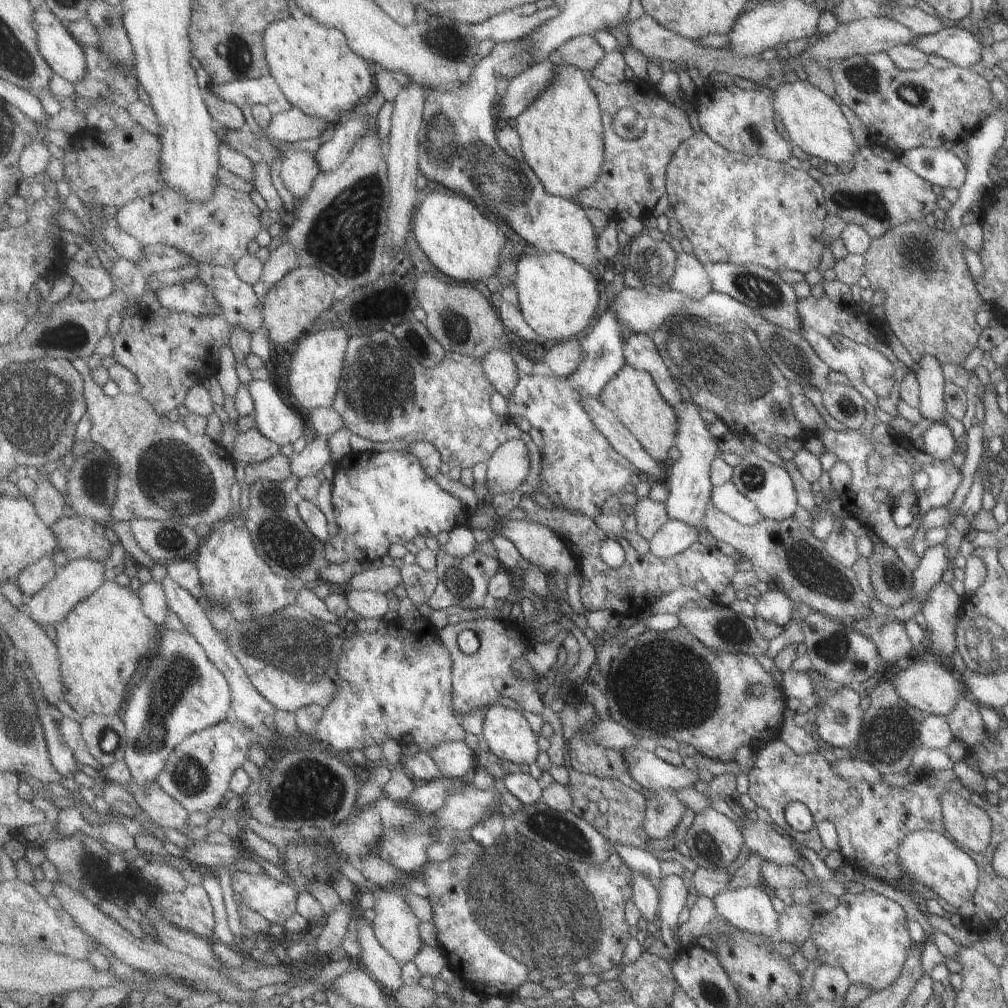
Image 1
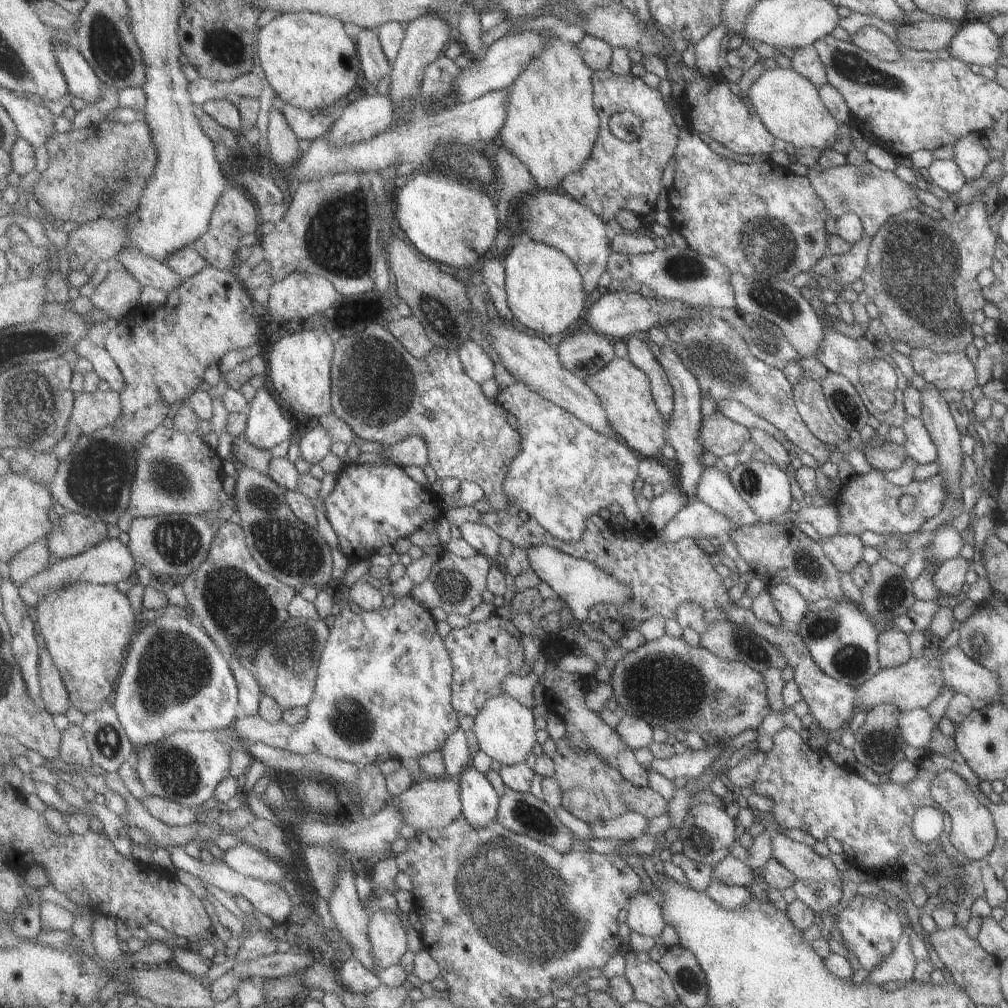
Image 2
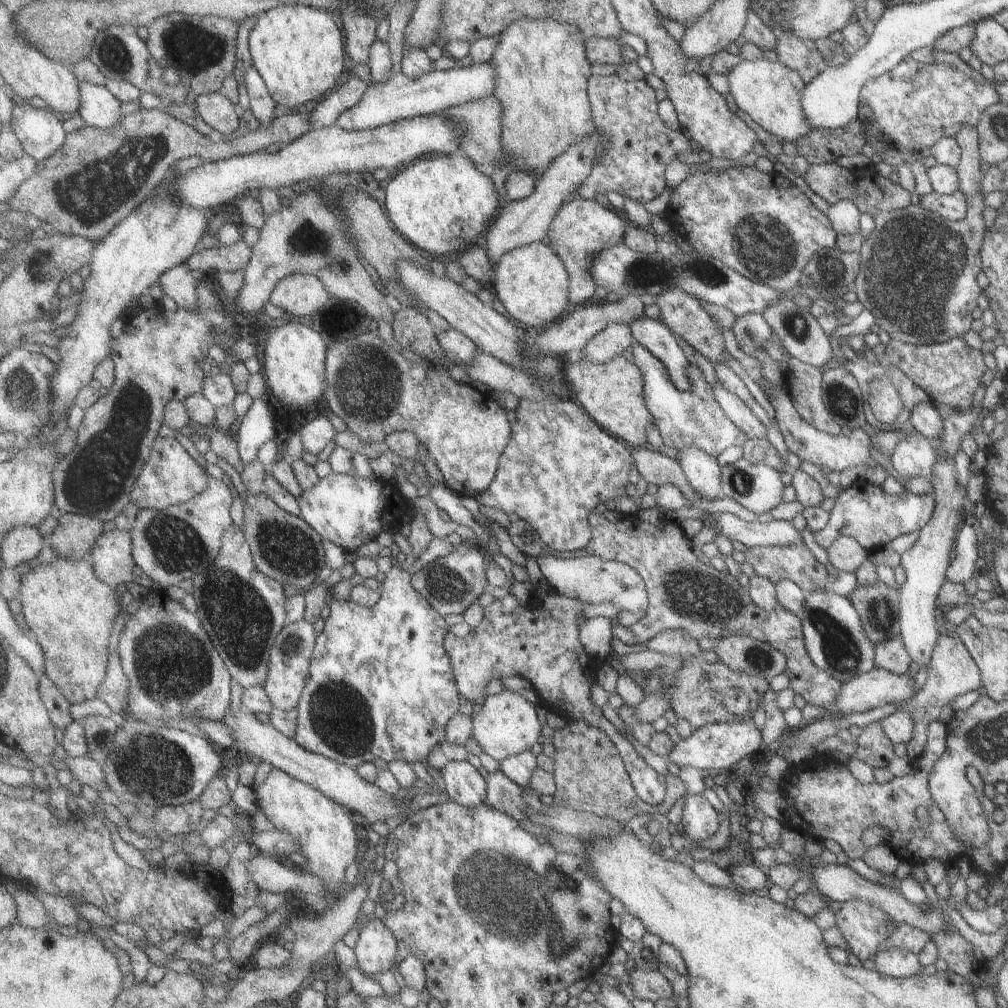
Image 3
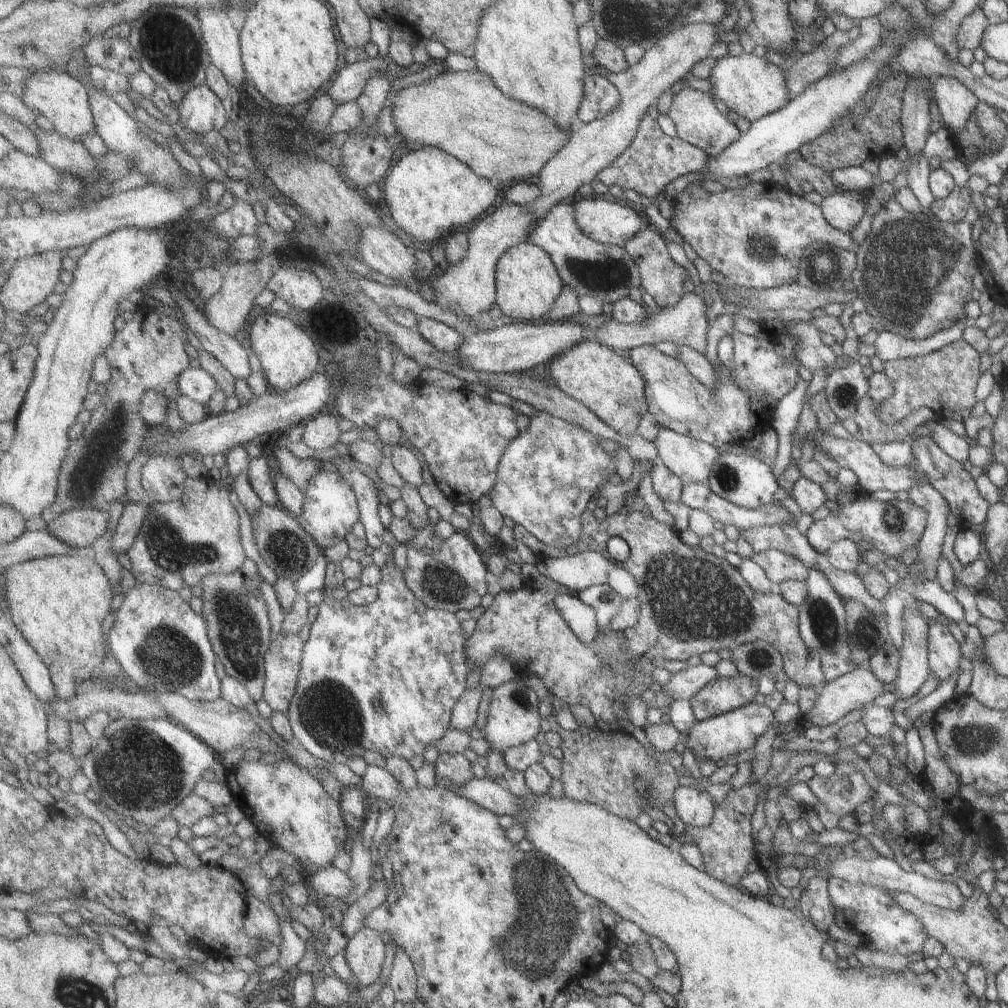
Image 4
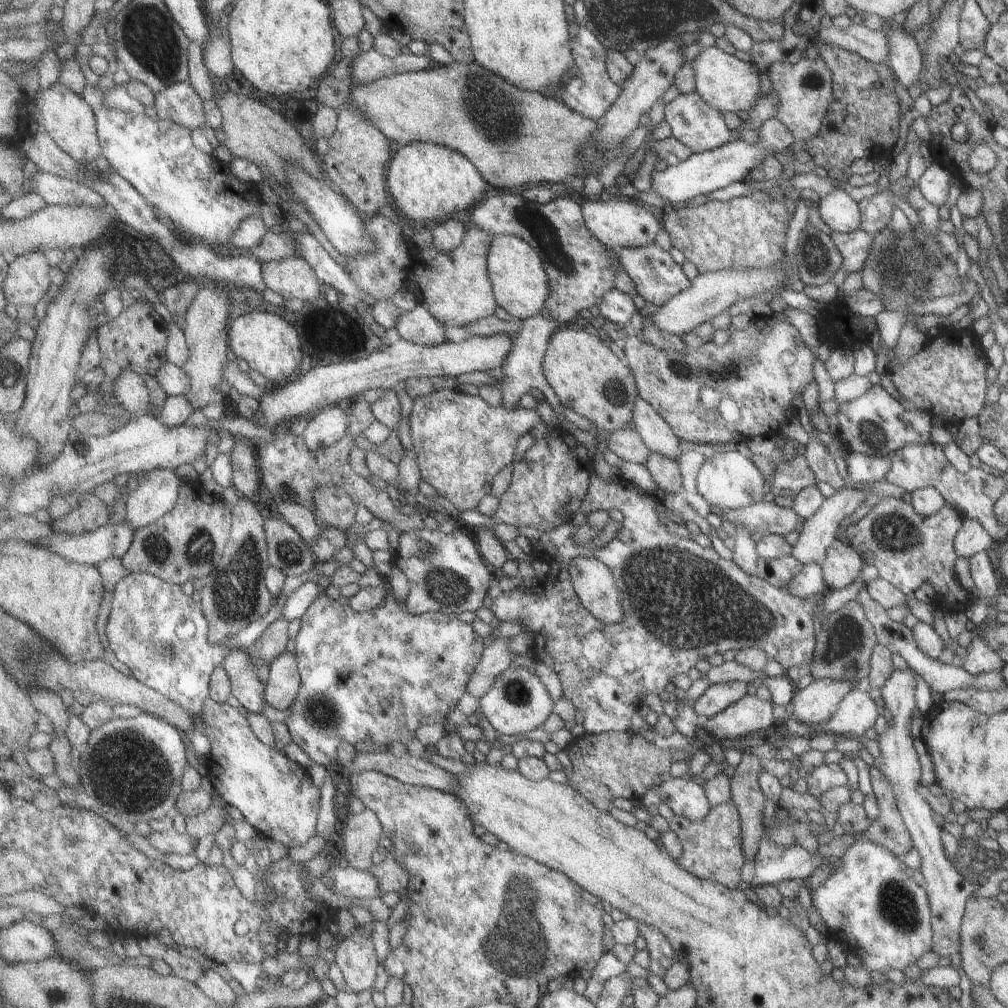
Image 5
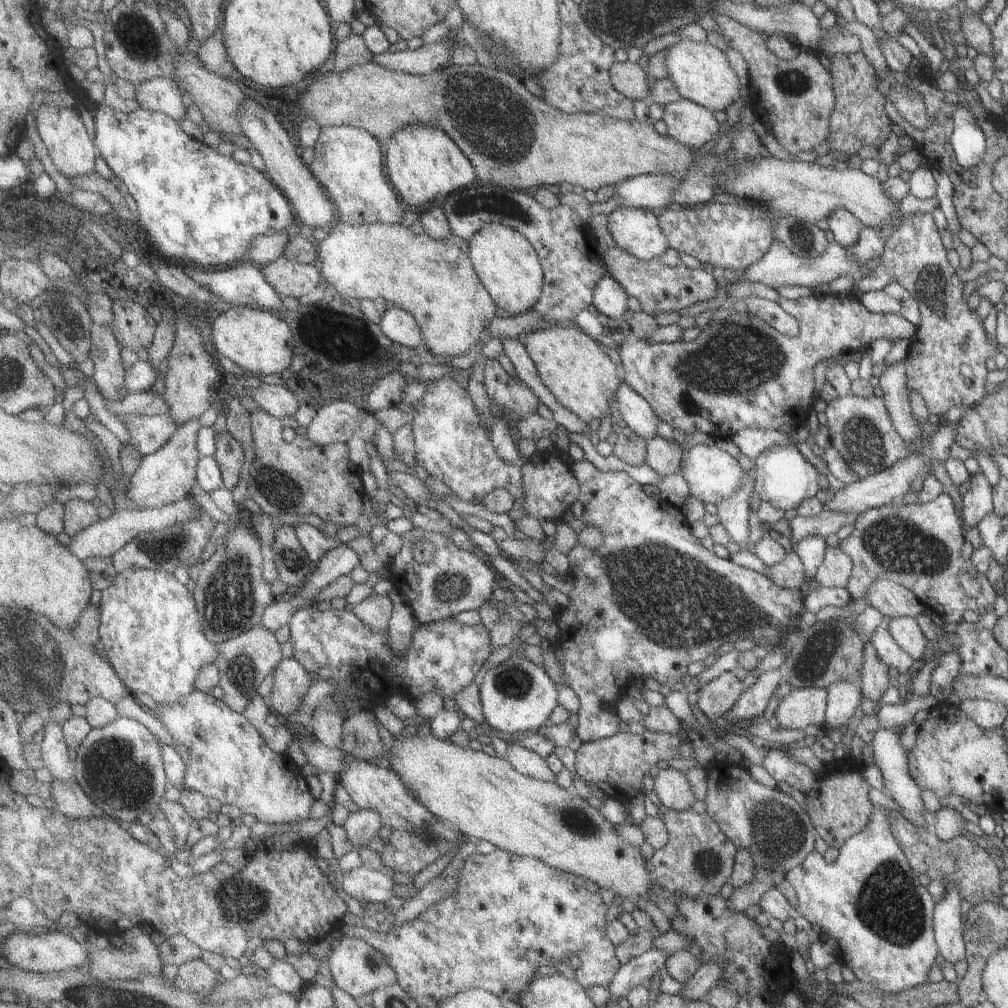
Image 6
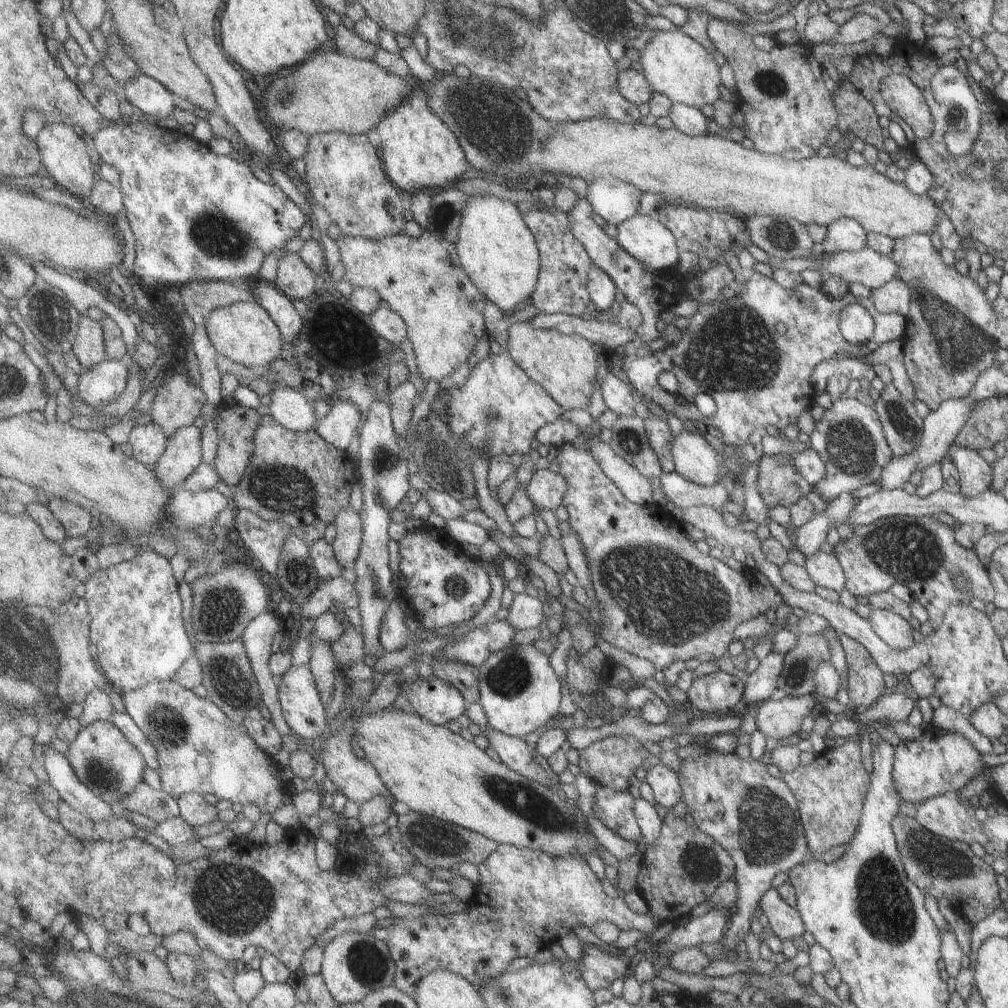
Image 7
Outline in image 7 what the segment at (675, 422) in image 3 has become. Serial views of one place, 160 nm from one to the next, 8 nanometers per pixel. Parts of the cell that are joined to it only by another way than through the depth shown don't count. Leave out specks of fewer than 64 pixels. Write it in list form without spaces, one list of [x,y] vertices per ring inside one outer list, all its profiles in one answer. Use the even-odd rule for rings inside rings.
[[[749,272],[749,280],[745,283],[745,288],[742,291],[737,291],[736,293],[737,294],[734,298],[727,300],[719,298],[715,301],[707,301],[706,303],[703,303],[701,300],[696,299],[701,303],[700,310],[694,316],[692,316],[692,318],[689,319],[689,326],[687,327],[687,329],[685,329],[682,338],[680,339],[680,341],[677,342],[677,344],[669,344],[663,350],[651,353],[650,355],[637,356],[634,355],[631,351],[622,352],[623,357],[625,357],[623,358],[624,373],[628,377],[630,384],[636,390],[637,394],[642,395],[649,401],[653,400],[653,403],[659,404],[659,406],[663,406],[663,408],[667,410],[667,413],[673,412],[675,416],[679,416],[679,418],[683,418],[683,420],[689,420],[689,418],[697,418],[699,422],[704,423],[706,426],[709,426],[709,428],[717,428],[717,430],[719,430],[722,434],[721,440],[725,444],[735,444],[736,446],[741,446],[743,448],[743,446],[747,444],[749,437],[751,437],[752,434],[761,427],[775,426],[778,430],[784,430],[787,424],[795,423],[795,420],[797,420],[797,416],[799,416],[799,414],[801,414],[801,412],[803,412],[803,410],[805,410],[805,408],[807,408],[807,406],[811,404],[811,398],[813,398],[815,395],[811,394],[811,392],[814,392],[814,390],[811,390],[810,374],[811,372],[813,372],[813,368],[815,368],[815,366],[817,366],[817,364],[819,364],[822,360],[835,360],[845,358],[856,359],[857,357],[863,356],[864,354],[869,354],[869,352],[875,350],[875,348],[877,348],[880,344],[886,343],[890,340],[895,340],[899,338],[902,339],[904,336],[906,317],[900,316],[895,313],[877,312],[877,310],[875,310],[875,307],[871,304],[869,297],[855,297],[851,295],[849,291],[847,291],[847,293],[844,293],[842,296],[839,296],[839,298],[827,298],[825,297],[825,295],[823,295],[821,291],[817,291],[805,283],[801,285],[796,285],[794,288],[791,289],[785,289],[783,288],[783,286],[781,286],[781,284],[779,284],[779,282],[776,282],[773,278],[769,278],[757,272]],[[849,304],[861,305],[863,308],[865,308],[865,310],[869,313],[869,316],[871,316],[872,318],[872,333],[867,342],[861,344],[848,343],[838,331],[839,311],[845,305]],[[779,323],[785,323],[785,334],[781,334],[776,329],[777,324]],[[665,370],[672,372],[679,382],[679,388],[677,389],[676,393],[671,394],[671,392],[667,392],[667,390],[664,390],[659,385],[659,376],[661,376],[661,374],[663,374]],[[701,392],[709,394],[716,404],[716,411],[710,417],[706,417],[705,415],[701,414],[701,412],[699,412],[695,405],[692,404],[693,398],[695,398],[697,394],[701,394]],[[679,396],[682,396],[685,399],[684,404],[679,404],[679,402],[677,402],[677,398],[679,398]],[[791,406],[795,406],[795,410],[793,410]]]

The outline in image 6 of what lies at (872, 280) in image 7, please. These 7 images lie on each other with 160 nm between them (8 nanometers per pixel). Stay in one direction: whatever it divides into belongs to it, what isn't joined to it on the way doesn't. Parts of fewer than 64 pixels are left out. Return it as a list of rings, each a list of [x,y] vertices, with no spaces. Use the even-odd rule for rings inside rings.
[[[777,241],[759,262],[745,269],[741,276],[738,276],[737,273],[737,279],[733,283],[743,281],[755,284],[755,282],[759,282],[773,289],[781,286],[781,284],[785,284],[785,286],[801,285],[813,287],[821,283],[829,283],[838,276],[845,274],[849,274],[853,282],[855,282],[863,275],[866,275],[861,272],[861,267],[862,265],[849,255],[845,248],[840,247],[835,241],[829,243],[828,248],[815,258],[798,257],[789,249],[786,249],[783,242]]]

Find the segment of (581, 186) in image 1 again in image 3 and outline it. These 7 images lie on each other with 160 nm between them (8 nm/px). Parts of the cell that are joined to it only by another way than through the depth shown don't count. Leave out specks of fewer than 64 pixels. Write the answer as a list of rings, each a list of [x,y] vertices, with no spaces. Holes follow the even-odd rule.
[[[551,17],[517,19],[500,33],[489,61],[494,64],[498,74],[494,95],[503,105],[502,144],[511,160],[490,173],[493,182],[497,182],[501,196],[506,192],[506,181],[513,172],[527,172],[539,177],[560,154],[596,132],[588,95],[588,82],[593,75],[586,53],[586,39],[578,26]]]

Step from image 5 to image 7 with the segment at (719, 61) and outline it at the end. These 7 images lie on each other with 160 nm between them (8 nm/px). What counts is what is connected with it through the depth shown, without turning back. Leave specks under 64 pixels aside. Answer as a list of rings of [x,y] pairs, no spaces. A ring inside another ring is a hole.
[[[680,29],[657,30],[656,35],[639,51],[643,72],[654,91],[666,94],[675,103],[683,103],[698,109],[705,104],[714,105],[721,98],[721,67],[713,54],[700,42],[693,40]]]

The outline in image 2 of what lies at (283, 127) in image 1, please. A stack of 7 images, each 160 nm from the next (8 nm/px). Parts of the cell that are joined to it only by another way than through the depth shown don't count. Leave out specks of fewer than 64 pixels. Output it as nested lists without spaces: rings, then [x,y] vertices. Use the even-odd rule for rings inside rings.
[[[285,104],[283,112],[293,132],[301,139],[313,139],[329,134],[340,109],[335,112],[307,111],[293,105]]]

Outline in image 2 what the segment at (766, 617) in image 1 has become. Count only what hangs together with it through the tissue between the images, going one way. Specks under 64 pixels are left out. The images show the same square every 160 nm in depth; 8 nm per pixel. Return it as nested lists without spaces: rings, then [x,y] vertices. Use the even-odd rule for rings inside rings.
[[[781,583],[769,590],[775,608],[783,617],[784,623],[795,626],[806,613],[806,601],[792,586]]]

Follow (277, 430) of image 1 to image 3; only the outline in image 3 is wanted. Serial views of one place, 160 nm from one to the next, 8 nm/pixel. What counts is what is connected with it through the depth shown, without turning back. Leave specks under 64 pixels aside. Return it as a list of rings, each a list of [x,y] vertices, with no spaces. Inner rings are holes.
[[[265,398],[253,400],[234,434],[238,440],[238,451],[244,464],[253,462],[261,447],[279,436],[275,416]]]

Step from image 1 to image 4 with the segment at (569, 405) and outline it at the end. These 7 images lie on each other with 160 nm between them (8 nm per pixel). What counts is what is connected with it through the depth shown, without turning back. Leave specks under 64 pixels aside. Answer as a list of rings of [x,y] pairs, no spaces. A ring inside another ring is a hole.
[[[534,410],[529,417],[527,429],[523,429],[500,460],[496,485],[490,490],[489,498],[495,508],[515,522],[524,526],[541,542],[557,548],[577,545],[584,536],[583,516],[591,498],[608,484],[617,466],[611,453],[601,446],[601,437],[585,430],[582,426],[553,416],[547,411]]]

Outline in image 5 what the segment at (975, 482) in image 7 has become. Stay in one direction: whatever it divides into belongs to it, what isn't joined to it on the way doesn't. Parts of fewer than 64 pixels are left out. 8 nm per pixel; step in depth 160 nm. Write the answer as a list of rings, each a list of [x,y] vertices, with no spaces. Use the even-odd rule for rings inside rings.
[[[962,517],[952,540],[952,549],[956,556],[969,558],[973,553],[985,551],[994,546],[992,538],[975,519]]]

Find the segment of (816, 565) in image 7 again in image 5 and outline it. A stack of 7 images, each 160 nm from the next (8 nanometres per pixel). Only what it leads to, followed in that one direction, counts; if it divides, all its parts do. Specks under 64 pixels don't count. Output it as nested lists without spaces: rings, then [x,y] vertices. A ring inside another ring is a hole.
[[[834,539],[820,564],[826,591],[845,588],[857,578],[859,570],[863,568],[859,555],[852,546]]]

